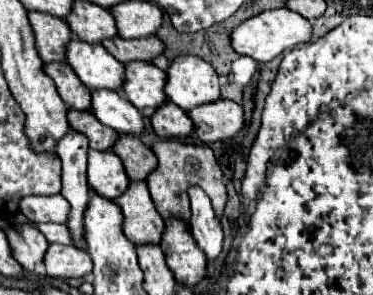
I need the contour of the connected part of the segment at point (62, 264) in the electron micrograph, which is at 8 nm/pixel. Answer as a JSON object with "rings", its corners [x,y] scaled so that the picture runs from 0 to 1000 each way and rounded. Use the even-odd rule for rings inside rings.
{"rings":[[[139,824],[123,851],[118,898],[129,932],[155,946],[220,946],[247,919],[247,878],[236,851],[204,831]]]}

